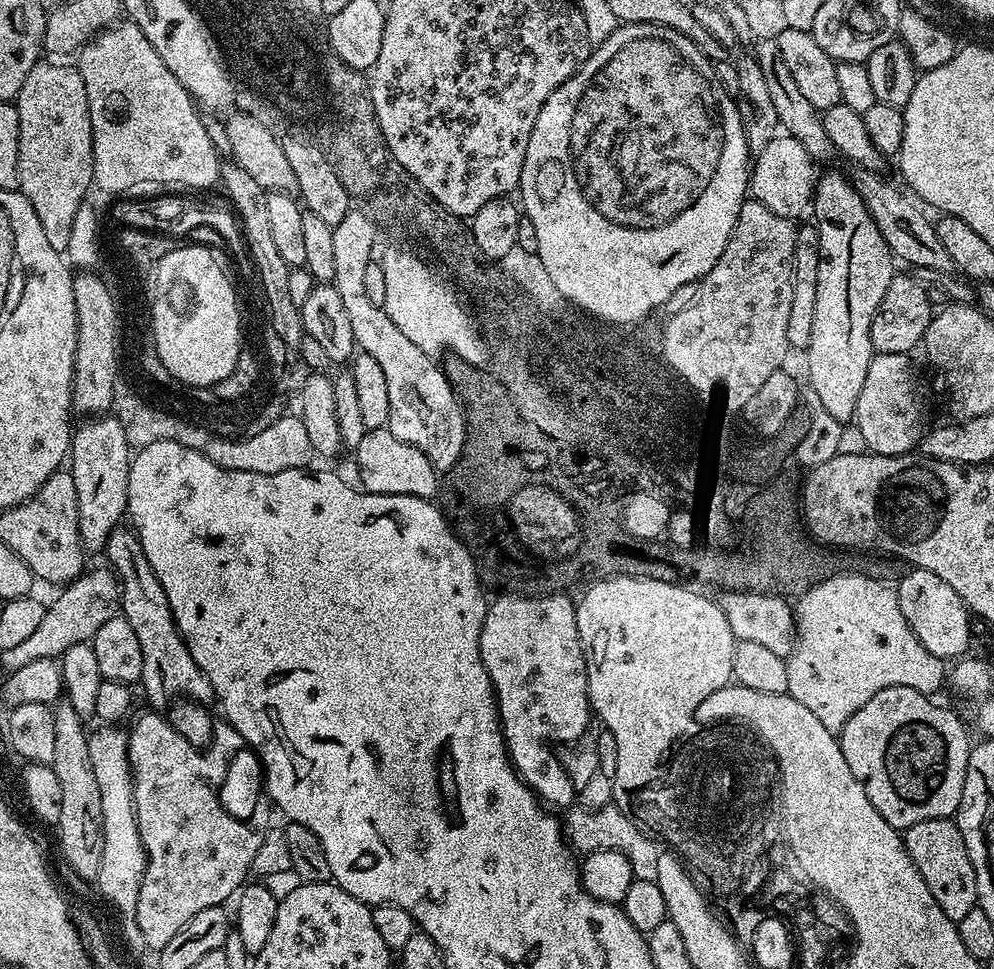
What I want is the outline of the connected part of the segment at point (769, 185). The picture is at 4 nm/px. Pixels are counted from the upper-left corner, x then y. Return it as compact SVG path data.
M777 134L764 150L755 155L754 163L750 168L751 199L762 202L762 206L766 206L766 210L774 210L774 214L778 214L782 218L787 220L797 218L796 216L809 211L818 179L816 169L818 169L817 165L801 142L796 141L794 137L787 134Z

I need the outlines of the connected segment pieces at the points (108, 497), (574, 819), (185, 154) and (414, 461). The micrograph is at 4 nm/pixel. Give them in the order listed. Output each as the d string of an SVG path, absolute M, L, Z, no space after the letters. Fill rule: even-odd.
M100 414L89 419L72 433L70 471L78 493L78 530L89 553L107 549L116 523L125 519L128 510L128 475L133 453L127 442L122 422L113 414Z
M610 803L591 810L569 811L567 813L569 816L563 817L562 820L567 843L580 854L587 854L598 848L618 850L622 854L626 854L635 879L656 881L658 878L658 858L662 851L661 845L639 824L635 824L623 807L616 807L615 803Z
M117 22L102 32L97 32L78 53L78 67L82 74L82 82L86 86L86 102L90 106L90 126L92 127L92 157L94 158L94 170L92 171L92 179L95 187L101 188L104 192L120 192L116 194L128 194L135 184L177 184L177 189L192 190L188 188L212 188L217 187L220 178L220 165L222 157L216 152L213 142L206 134L206 129L202 126L202 112L198 107L192 95L182 86L182 82L178 82L178 78L174 78L174 74L170 74L170 70L166 70L166 62L162 62L162 58L158 58L158 50L154 50L154 46L150 46L150 42L146 38L146 34L142 34L142 30L138 30L138 26L131 22Z
M387 426L367 429L362 442L358 442L354 450L354 456L356 456L356 468L360 471L359 483L363 491L377 492L383 496L432 498L437 495L438 468L432 463L432 458L421 448L410 446L410 442L402 442L402 438L394 438L394 434L390 434Z

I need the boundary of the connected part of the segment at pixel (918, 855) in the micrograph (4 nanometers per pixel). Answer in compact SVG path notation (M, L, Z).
M955 819L914 822L914 826L903 829L902 835L914 866L918 866L918 874L922 874L922 882L930 886L930 894L934 894L934 902L942 906L946 918L961 920L970 909L977 907L974 866L970 854L966 854L966 842Z

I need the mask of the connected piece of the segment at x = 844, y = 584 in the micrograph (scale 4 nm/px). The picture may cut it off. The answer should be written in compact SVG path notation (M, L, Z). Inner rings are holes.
M835 576L814 586L799 597L794 604L796 618L796 645L786 658L788 662L787 695L793 696L826 730L840 733L878 690L905 684L925 694L936 694L944 684L945 661L939 660L910 630L902 614L902 606L896 597L896 588L883 580L871 580L865 576Z

